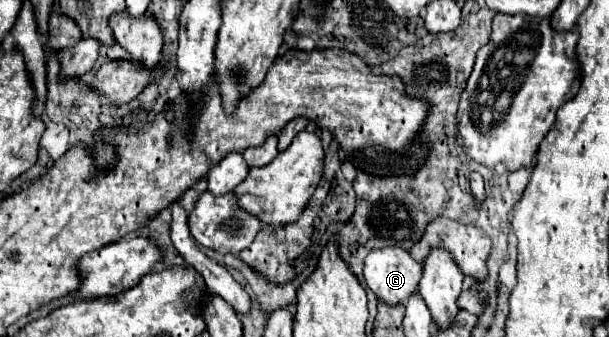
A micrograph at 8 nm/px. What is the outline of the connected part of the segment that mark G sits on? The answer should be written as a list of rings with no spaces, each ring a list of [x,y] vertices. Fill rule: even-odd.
[[[385,247],[365,257],[363,277],[379,301],[389,307],[405,303],[415,291],[423,267],[405,249]]]

